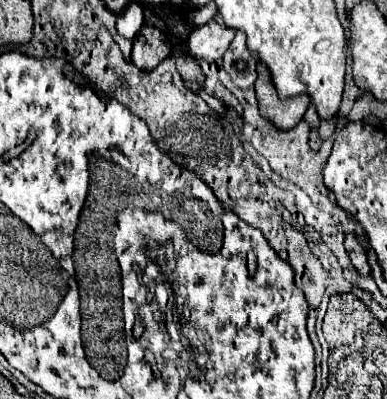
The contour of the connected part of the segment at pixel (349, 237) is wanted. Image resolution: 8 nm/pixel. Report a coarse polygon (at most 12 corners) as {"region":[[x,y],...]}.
{"region":[[345,234],[345,250],[361,276],[369,276],[365,248],[355,234]]}

